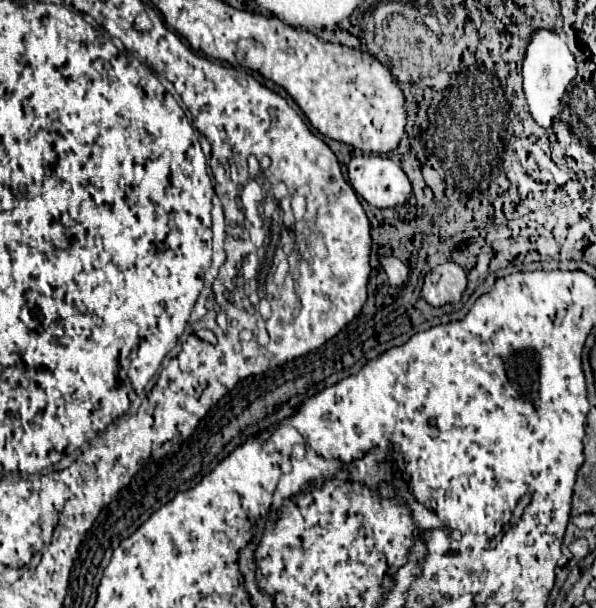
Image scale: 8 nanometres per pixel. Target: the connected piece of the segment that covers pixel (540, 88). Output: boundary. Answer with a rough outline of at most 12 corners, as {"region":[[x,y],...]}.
{"region":[[532,32],[522,72],[528,112],[548,130],[576,76],[562,36]]}

